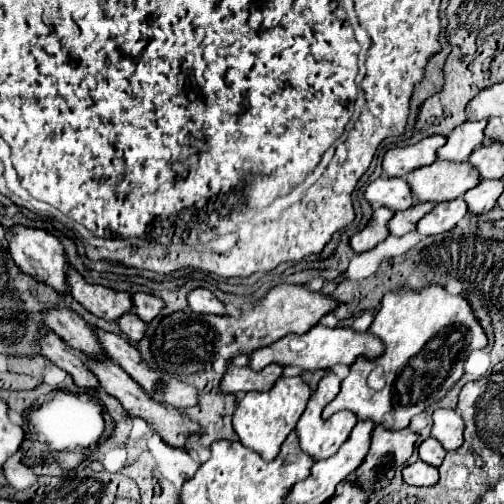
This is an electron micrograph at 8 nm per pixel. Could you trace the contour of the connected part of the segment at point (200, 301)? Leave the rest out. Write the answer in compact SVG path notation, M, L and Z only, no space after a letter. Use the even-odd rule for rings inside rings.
M207 288L191 290L187 294L187 302L189 302L189 308L193 312L201 312L201 314L225 314L223 304Z

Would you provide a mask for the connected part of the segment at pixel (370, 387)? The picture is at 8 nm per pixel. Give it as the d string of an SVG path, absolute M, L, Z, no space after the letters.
M429 286L421 292L403 288L399 292L385 294L369 332L381 338L385 352L377 358L359 356L349 366L349 376L343 380L337 398L323 410L323 420L331 418L335 412L351 410L359 420L371 420L373 424L381 424L391 430L407 428L415 414L437 404L447 394L447 390L453 388L453 384L463 374L463 358L471 350L487 346L487 336L475 320L467 300L463 296L451 296L443 286Z

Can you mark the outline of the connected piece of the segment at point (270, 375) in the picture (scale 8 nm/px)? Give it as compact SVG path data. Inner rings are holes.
M231 364L221 380L221 392L223 394L237 394L237 396L247 394L251 390L263 392L275 384L275 380L281 376L281 372L283 372L283 366L279 366L279 364L269 364L259 372L247 368L247 366L237 368Z

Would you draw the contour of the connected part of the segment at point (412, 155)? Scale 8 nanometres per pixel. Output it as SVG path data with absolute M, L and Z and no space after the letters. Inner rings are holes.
M431 136L431 138L423 138L417 144L391 148L383 158L383 172L387 176L399 176L415 168L427 166L435 160L435 152L443 144L445 144L445 136Z

